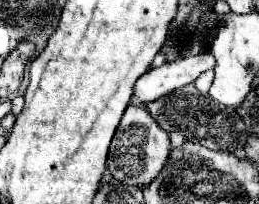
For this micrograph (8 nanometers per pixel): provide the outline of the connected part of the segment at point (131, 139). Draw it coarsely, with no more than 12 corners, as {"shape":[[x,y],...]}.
{"shape":[[129,103],[109,147],[109,171],[147,185],[165,165],[167,131]]}

